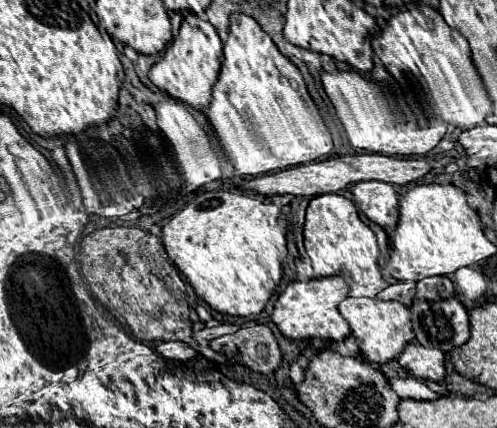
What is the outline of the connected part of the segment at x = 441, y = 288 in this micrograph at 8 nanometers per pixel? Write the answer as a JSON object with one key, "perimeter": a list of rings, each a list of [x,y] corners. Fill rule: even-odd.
{"perimeter":[[[427,277],[417,283],[417,299],[425,301],[439,301],[449,299],[455,295],[455,287],[449,277]]]}

